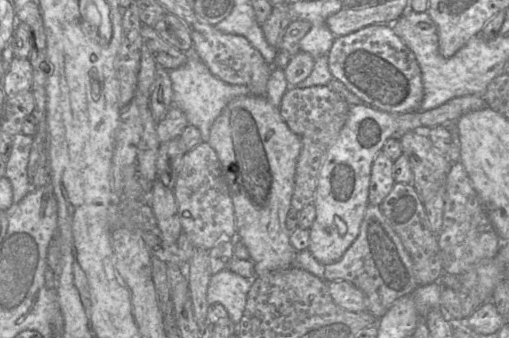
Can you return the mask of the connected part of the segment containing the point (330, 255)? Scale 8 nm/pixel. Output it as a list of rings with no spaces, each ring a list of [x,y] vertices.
[[[477,95],[453,98],[431,110],[407,113],[389,113],[366,104],[350,106],[346,122],[328,149],[318,175],[313,202],[316,217],[309,230],[308,250],[312,256],[324,266],[332,264],[343,256],[357,238],[368,205],[372,164],[387,139],[400,139],[418,127],[447,126],[462,115],[487,106],[483,97]]]

